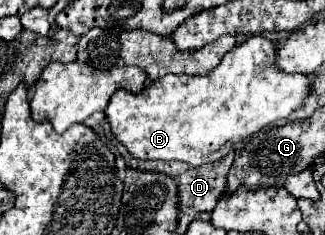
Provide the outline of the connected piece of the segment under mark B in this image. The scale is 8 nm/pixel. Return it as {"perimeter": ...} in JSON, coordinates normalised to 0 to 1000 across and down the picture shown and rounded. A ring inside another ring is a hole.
{"perimeter":[[[772,153],[729,204],[705,213],[668,289],[643,298],[625,323],[508,323],[465,366],[440,374],[428,400],[397,400],[391,383],[360,383],[335,451],[323,460],[329,519],[348,579],[397,638],[409,672],[428,681],[557,681],[588,706],[625,706],[662,681],[680,681],[705,638],[680,638],[698,604],[729,587],[778,579],[809,553],[822,528],[852,511],[883,511],[895,468],[914,468],[932,443],[932,417],[951,400],[951,349],[938,315],[877,315],[840,289],[846,196],[809,153]]]}

